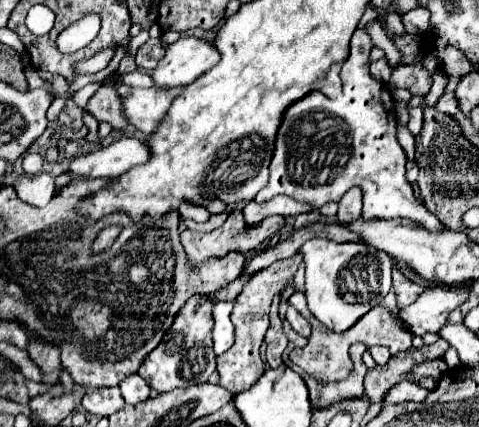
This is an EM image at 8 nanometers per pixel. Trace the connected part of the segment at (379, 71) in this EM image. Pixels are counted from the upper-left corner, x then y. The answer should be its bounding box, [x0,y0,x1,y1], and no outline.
[370,59,390,83]

